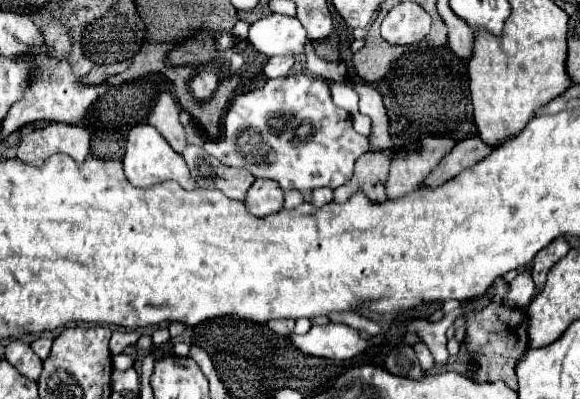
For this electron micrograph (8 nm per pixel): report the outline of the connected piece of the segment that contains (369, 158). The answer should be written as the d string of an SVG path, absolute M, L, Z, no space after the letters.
M371 150L371 152L363 154L355 162L353 178L335 190L333 200L345 202L345 198L349 198L357 190L361 190L371 202L385 202L387 200L385 198L385 178L389 172L389 162L391 162L391 158L381 150L375 150L375 152Z

